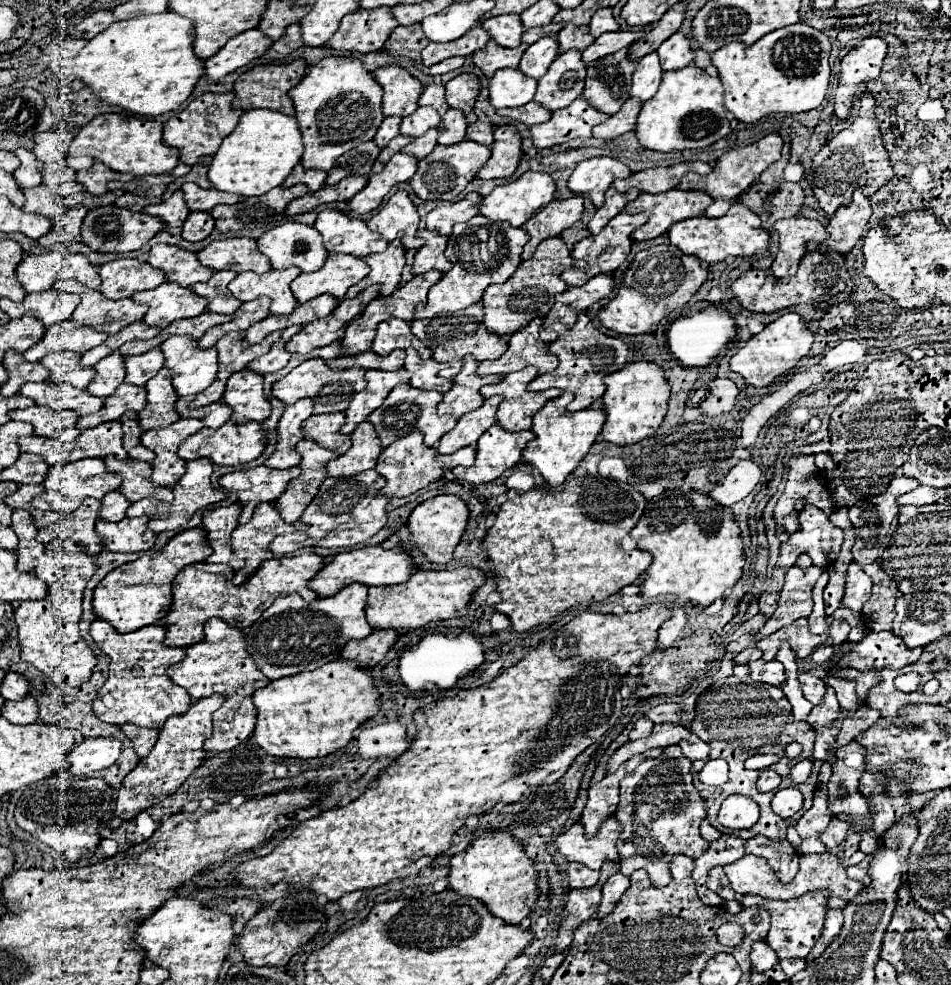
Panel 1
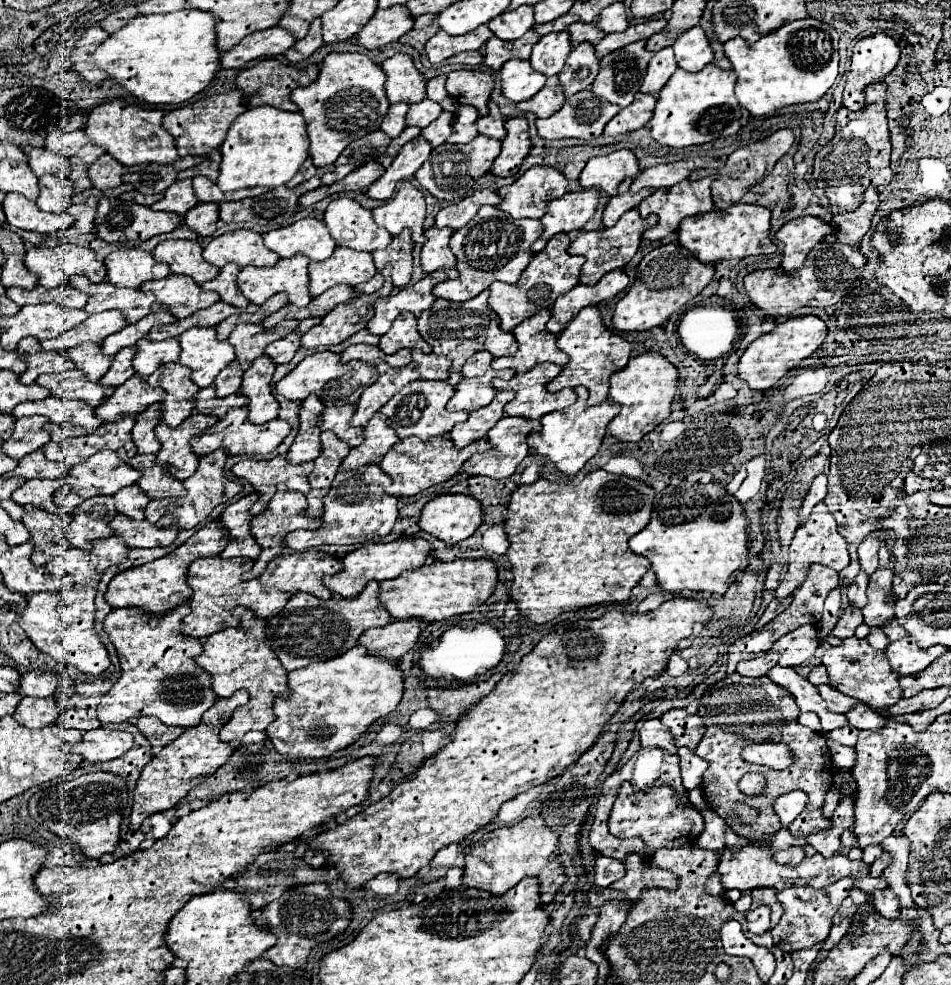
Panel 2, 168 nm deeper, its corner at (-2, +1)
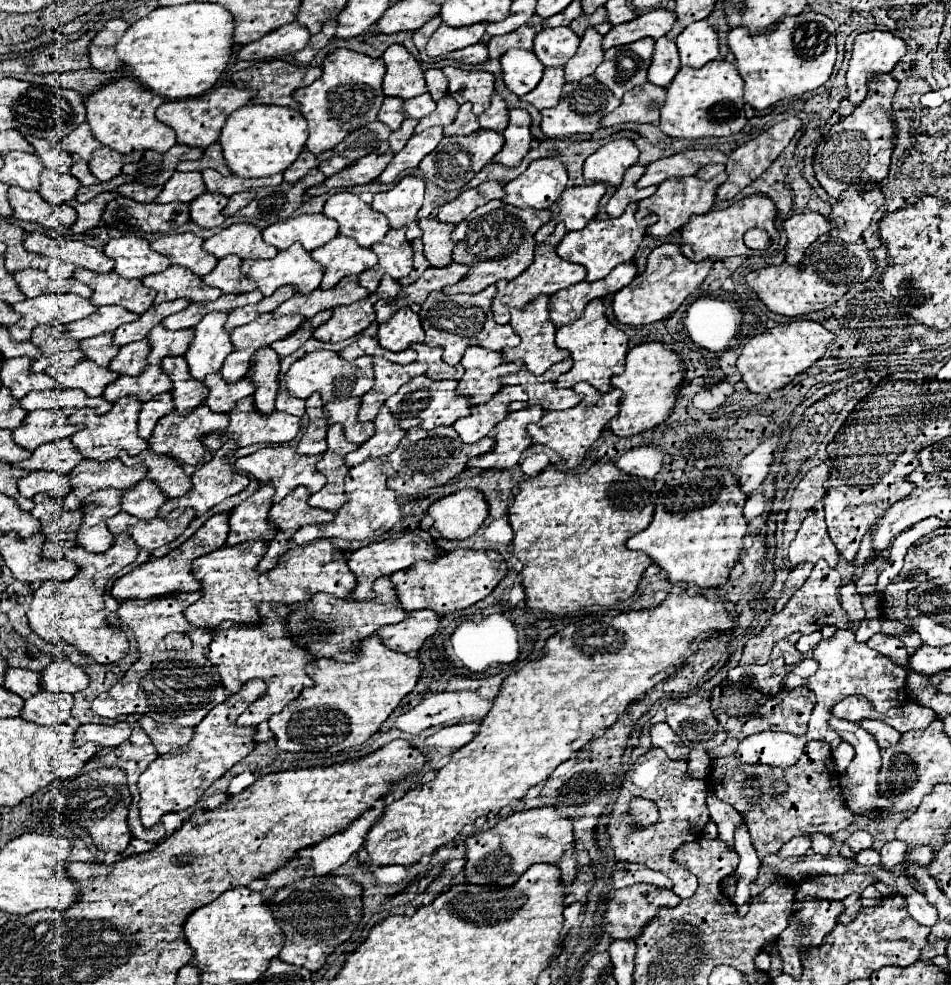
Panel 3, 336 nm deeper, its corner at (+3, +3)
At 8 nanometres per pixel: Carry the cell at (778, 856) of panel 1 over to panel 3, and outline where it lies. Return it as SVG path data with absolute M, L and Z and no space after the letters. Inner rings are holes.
M802 835L792 838L786 844L782 844L782 848L778 850L778 856L786 858L786 856L802 856L806 854L806 850L811 847L809 835Z

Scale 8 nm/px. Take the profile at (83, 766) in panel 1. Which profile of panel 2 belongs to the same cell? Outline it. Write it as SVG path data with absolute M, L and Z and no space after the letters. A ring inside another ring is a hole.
M89 730L83 736L89 736L89 762L107 762L123 756L133 746L133 736L119 730Z

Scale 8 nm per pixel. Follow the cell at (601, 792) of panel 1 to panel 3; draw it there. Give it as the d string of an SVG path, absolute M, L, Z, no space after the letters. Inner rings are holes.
M652 748L644 756L644 760L638 760L630 766L630 770L624 776L620 796L614 804L614 810L608 814L610 824L606 826L606 834L610 838L610 848L616 856L616 860L626 860L626 862L638 862L644 864L650 870L666 874L674 882L674 892L680 898L690 898L696 892L698 880L686 870L686 866L678 866L670 860L672 852L680 848L682 842L690 842L694 838L700 838L702 828L706 826L710 814L706 808L706 780L694 780L686 774L686 762L684 760L671 760L666 756L662 748ZM630 796L642 796L642 798L652 798L658 804L660 818L658 824L644 828L642 832L634 832L630 828L630 818L626 820L628 812L628 800Z

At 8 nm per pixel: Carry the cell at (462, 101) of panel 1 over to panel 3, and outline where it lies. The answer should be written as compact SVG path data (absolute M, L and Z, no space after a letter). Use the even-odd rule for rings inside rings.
M446 66L444 74L448 78L448 92L458 104L470 102L474 106L472 112L476 116L480 116L490 106L490 96L494 92L494 76L490 72Z

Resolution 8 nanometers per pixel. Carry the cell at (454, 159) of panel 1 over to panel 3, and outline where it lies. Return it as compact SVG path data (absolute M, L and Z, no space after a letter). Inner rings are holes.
M476 130L470 136L456 136L456 138L444 138L426 158L422 158L418 170L424 180L434 182L442 190L462 190L492 158L502 150L504 138L498 132L492 130Z

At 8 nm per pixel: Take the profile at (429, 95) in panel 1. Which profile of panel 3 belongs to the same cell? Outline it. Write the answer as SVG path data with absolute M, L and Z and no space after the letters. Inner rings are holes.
M438 68L426 70L426 86L428 86L428 94L432 96L432 100L440 100L442 96L448 94L446 76L444 76L442 70L438 70Z

